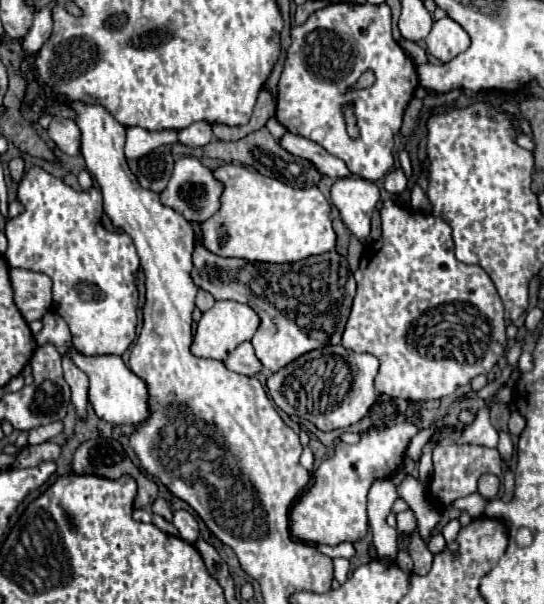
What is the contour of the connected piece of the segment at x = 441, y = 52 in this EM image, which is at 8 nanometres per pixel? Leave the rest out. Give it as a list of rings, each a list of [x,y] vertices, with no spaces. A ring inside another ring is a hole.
[[[441,18],[433,22],[427,36],[427,52],[441,62],[451,62],[455,56],[469,48],[469,34],[451,18]]]

